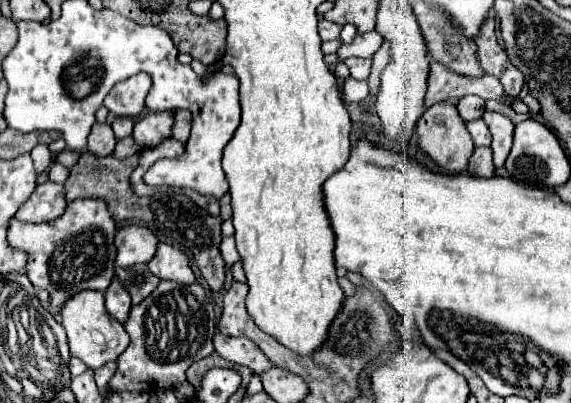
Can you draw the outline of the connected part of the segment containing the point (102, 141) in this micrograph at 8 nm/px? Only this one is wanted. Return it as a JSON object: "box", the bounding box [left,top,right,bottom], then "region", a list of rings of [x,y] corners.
{"box":[88,124,116,158],"region":[[[94,124],[88,136],[88,152],[96,158],[106,158],[114,154],[114,146],[116,146],[116,138],[112,128],[108,124]]]}

